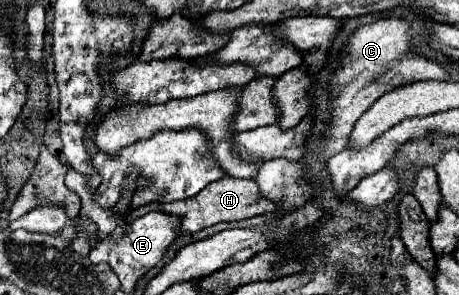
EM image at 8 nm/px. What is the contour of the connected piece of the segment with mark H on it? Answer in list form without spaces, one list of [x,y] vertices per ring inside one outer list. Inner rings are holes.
[[[223,177],[219,181],[213,181],[203,191],[199,191],[195,197],[173,201],[173,203],[159,203],[155,209],[171,213],[181,217],[181,227],[185,233],[197,233],[209,225],[215,225],[219,221],[241,221],[255,215],[265,215],[275,211],[275,203],[267,201],[265,197],[259,197],[259,187],[253,179],[235,179],[235,177]]]

